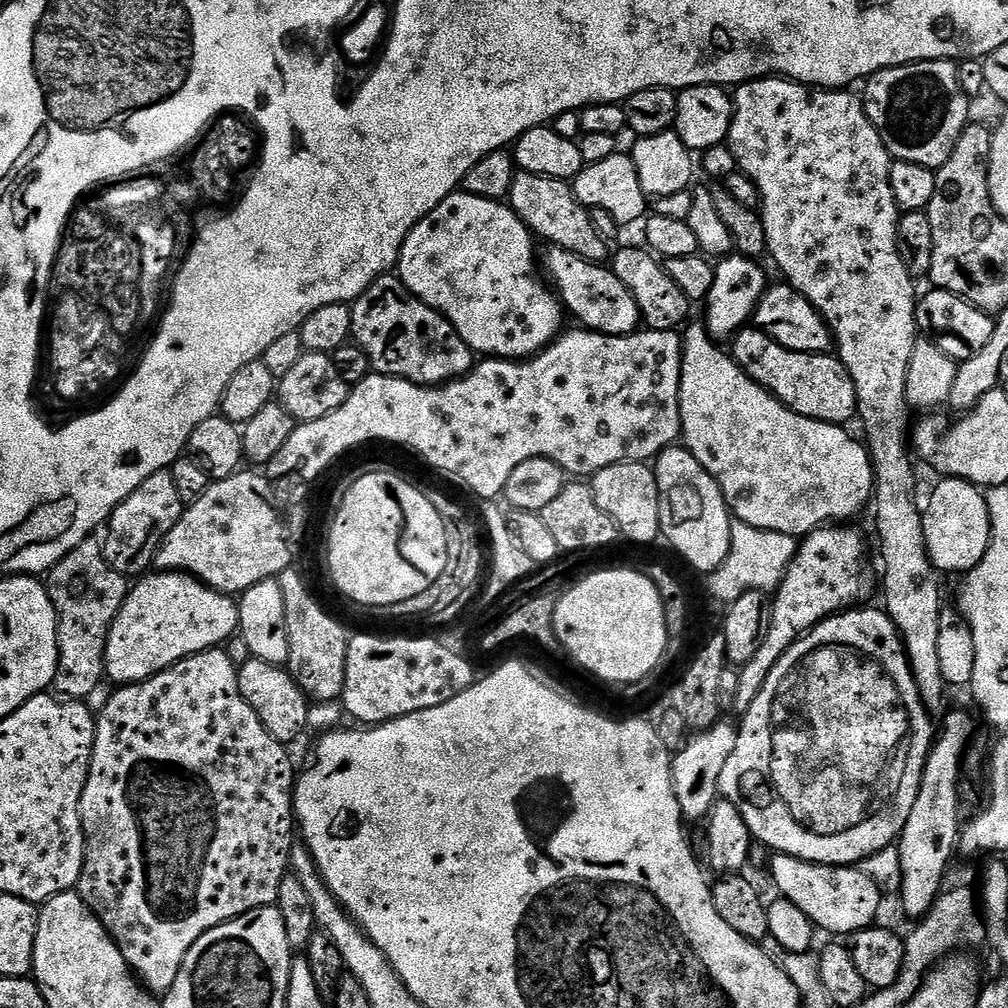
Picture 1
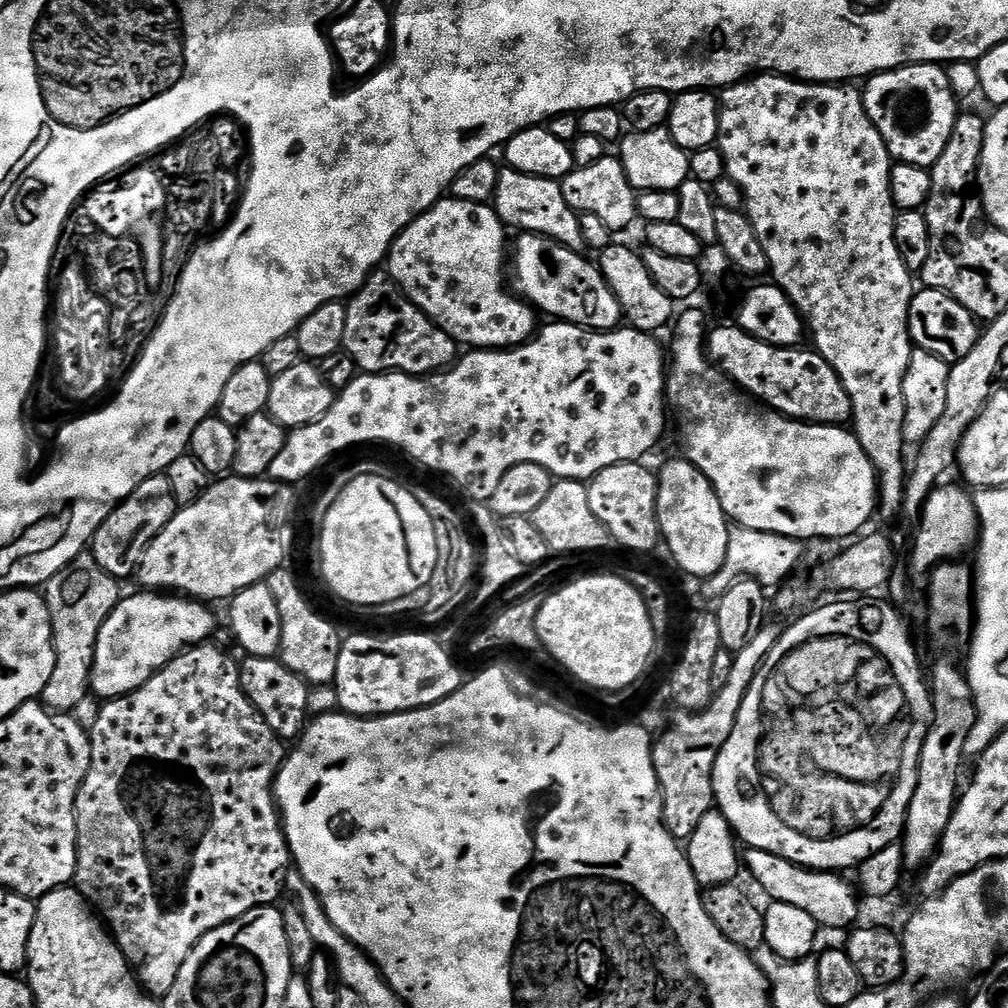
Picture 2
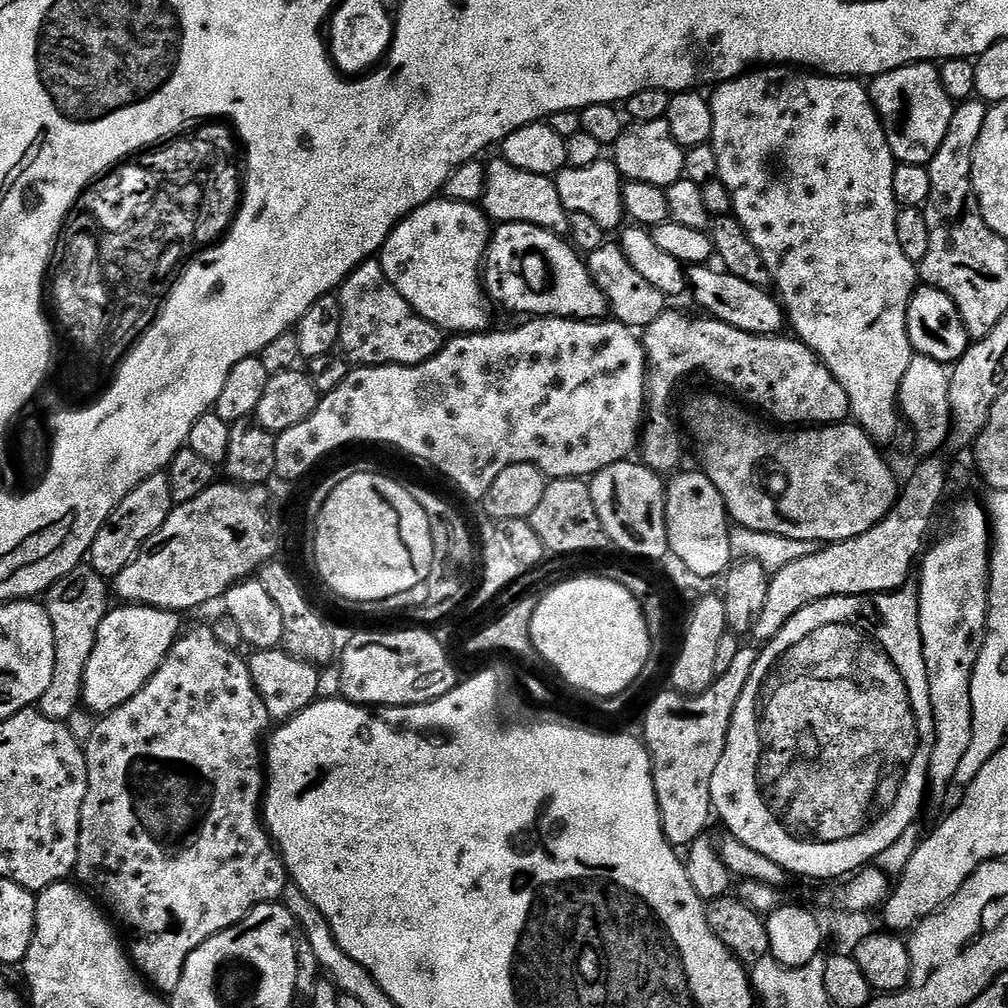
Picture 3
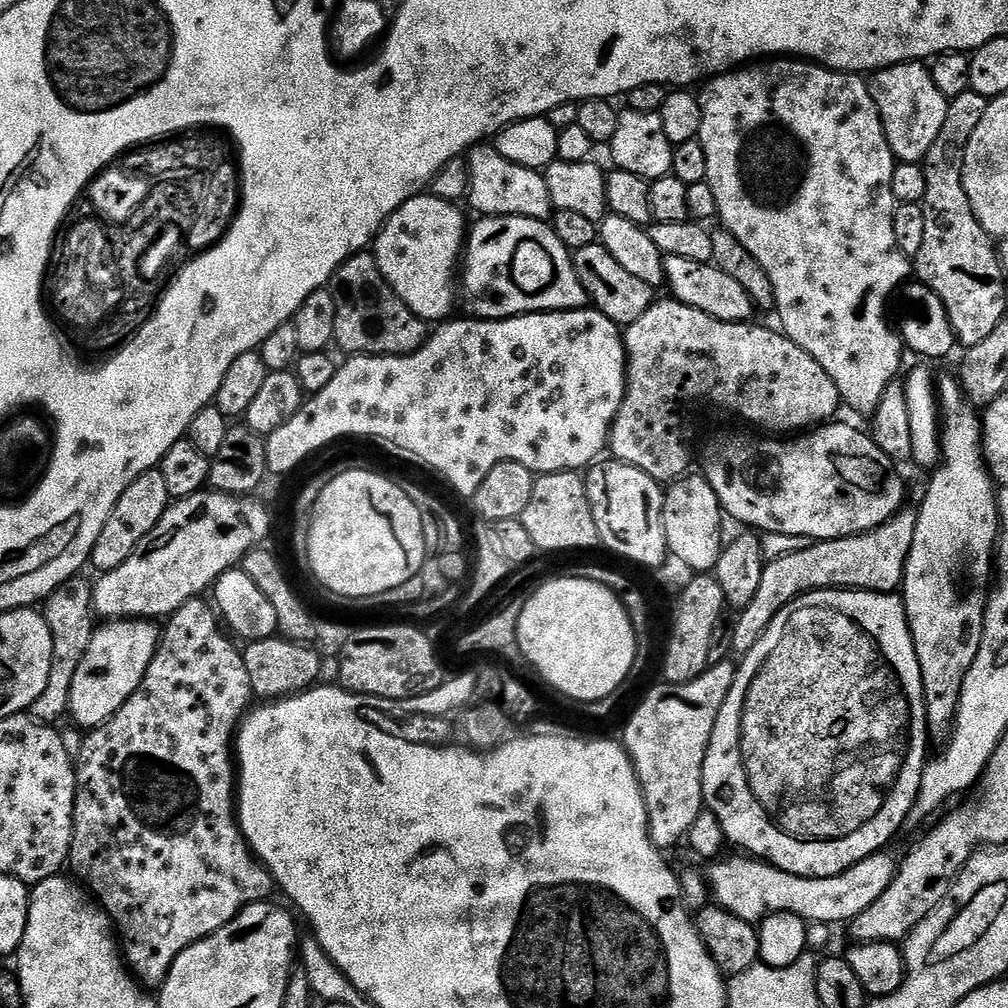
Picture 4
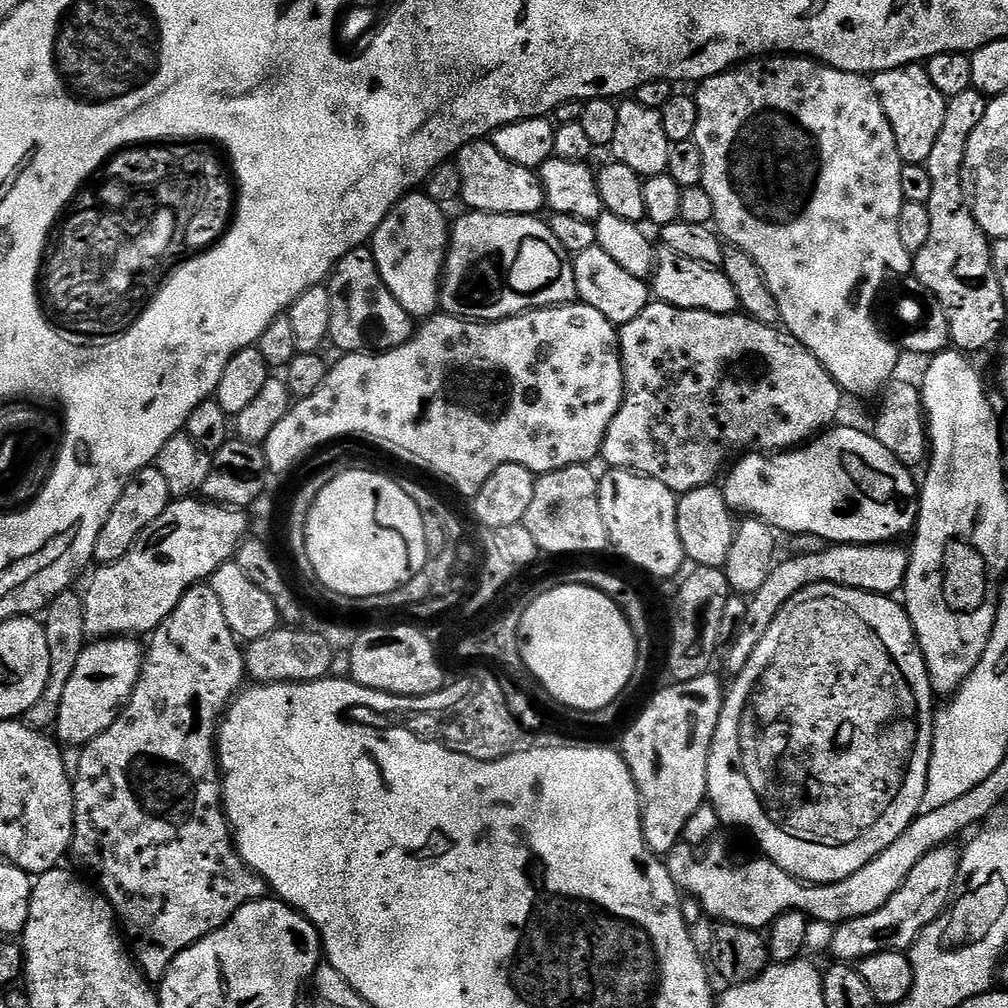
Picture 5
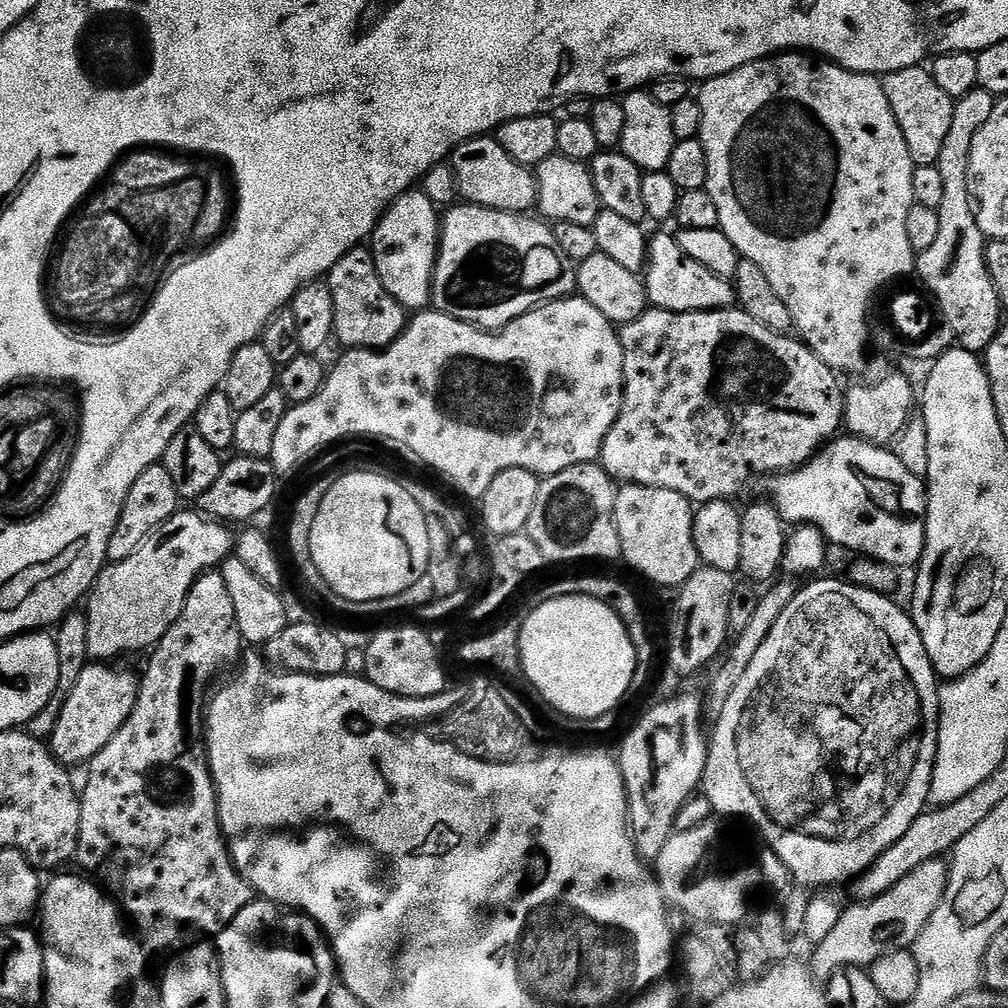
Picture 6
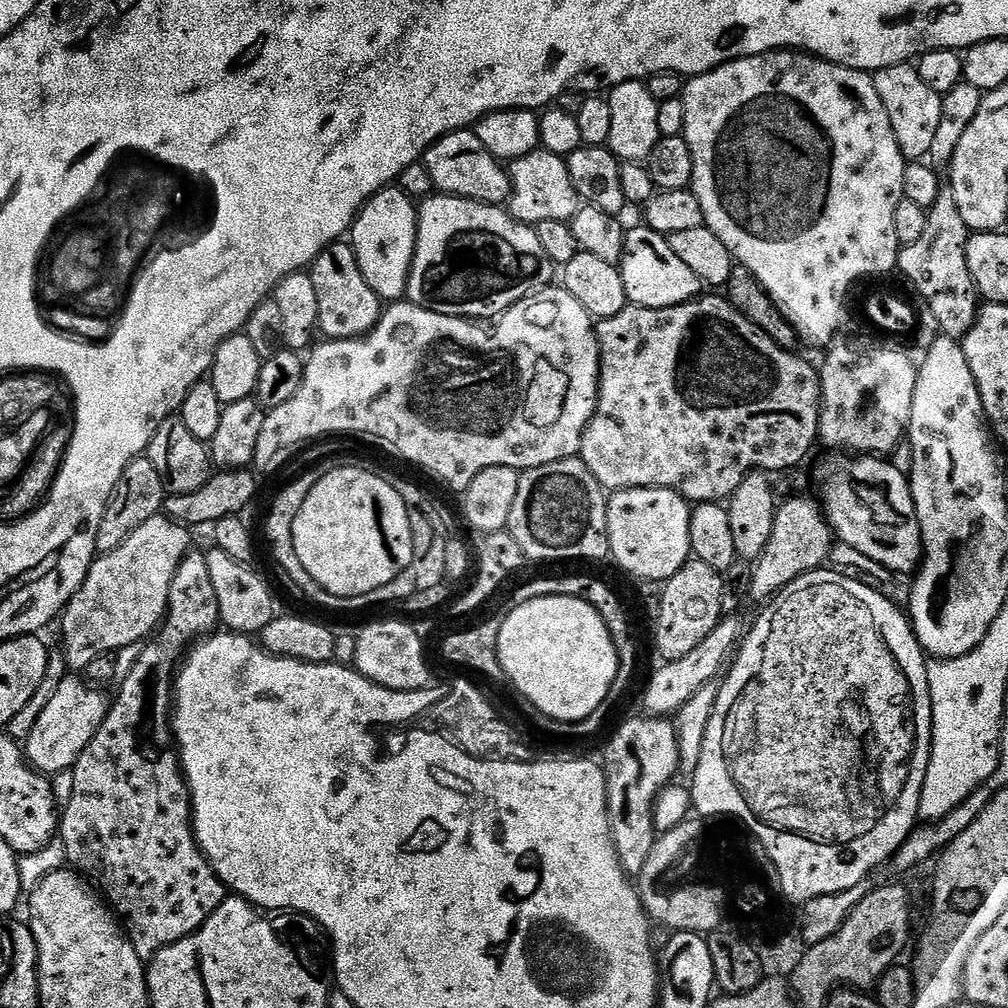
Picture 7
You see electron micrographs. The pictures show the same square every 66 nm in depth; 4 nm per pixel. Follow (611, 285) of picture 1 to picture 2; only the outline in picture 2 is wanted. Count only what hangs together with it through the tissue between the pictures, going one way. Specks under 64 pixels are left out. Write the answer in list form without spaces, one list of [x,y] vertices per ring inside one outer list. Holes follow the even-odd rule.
[[[525,232],[517,237],[510,256],[510,276],[516,279],[515,291],[533,308],[543,315],[545,312],[548,318],[597,332],[610,332],[621,327],[622,313],[618,298],[614,290],[610,290],[599,267],[587,260],[587,255],[564,248],[550,237],[533,232]]]

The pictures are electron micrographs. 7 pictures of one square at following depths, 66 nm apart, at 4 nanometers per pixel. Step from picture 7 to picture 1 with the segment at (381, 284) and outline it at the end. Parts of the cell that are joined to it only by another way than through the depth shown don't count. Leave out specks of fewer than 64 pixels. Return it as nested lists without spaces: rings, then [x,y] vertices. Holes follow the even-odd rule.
[[[457,190],[410,230],[400,247],[398,275],[423,304],[442,313],[451,322],[473,353],[484,358],[527,360],[544,351],[561,335],[566,317],[566,309],[555,291],[536,277],[538,252],[536,256],[532,243],[532,232],[507,203]]]

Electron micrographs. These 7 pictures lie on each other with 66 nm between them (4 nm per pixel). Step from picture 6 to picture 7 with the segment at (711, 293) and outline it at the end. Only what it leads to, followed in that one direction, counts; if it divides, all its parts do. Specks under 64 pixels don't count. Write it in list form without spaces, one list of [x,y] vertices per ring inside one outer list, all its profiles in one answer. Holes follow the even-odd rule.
[[[629,227],[624,233],[624,256],[619,265],[622,286],[626,286],[629,305],[638,308],[669,308],[697,299],[702,292],[702,282],[674,250],[670,250],[668,236],[653,228]]]

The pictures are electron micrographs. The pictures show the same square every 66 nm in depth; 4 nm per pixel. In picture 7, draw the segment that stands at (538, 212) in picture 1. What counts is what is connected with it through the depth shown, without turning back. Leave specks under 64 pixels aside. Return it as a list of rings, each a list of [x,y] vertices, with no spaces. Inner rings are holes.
[[[461,130],[443,136],[437,144],[431,144],[422,157],[426,176],[432,179],[437,193],[446,196],[461,196],[476,200],[479,204],[507,205],[512,197],[512,177],[509,169],[495,156],[489,154],[486,146],[476,137],[475,131]]]

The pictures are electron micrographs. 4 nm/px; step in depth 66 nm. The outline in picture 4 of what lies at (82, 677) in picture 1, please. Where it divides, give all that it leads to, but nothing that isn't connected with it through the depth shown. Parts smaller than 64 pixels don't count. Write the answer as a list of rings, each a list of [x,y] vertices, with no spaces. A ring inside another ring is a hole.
[[[73,578],[67,584],[57,588],[51,596],[47,597],[48,608],[43,609],[44,617],[48,620],[52,631],[54,650],[50,666],[50,682],[46,682],[46,690],[42,690],[40,697],[32,703],[30,715],[33,720],[39,720],[41,724],[49,726],[65,719],[69,711],[70,686],[74,682],[74,670],[78,670],[78,662],[82,662],[94,631],[93,585],[80,579]]]

